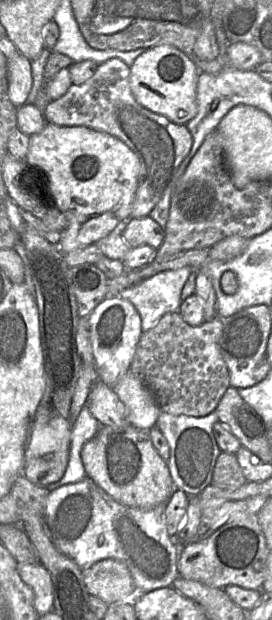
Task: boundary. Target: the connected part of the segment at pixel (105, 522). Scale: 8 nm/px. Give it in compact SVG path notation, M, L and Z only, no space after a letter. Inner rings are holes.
M85 405L73 424L69 459L62 478L50 484L43 517L55 547L81 568L107 559L122 561L128 567L137 594L172 586L179 576L177 569L179 545L166 529L165 504L151 509L126 506L100 488L86 475L81 458L82 447L100 429L99 422Z

